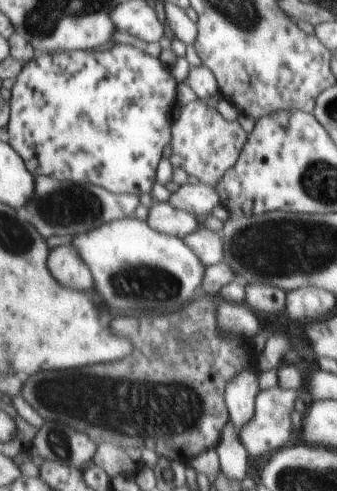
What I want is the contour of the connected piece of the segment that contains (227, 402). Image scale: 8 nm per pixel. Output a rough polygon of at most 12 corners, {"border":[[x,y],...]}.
{"border":[[240,369],[224,383],[235,431],[252,419],[255,373]]}

